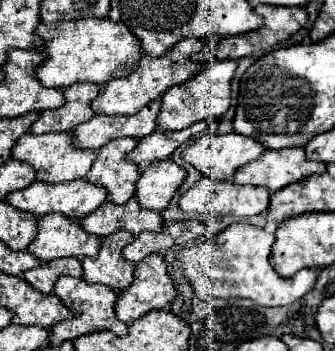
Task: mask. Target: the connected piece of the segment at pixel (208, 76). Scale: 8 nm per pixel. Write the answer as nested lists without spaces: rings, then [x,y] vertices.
[[[217,61],[203,67],[193,79],[171,87],[161,97],[161,111],[157,117],[157,129],[161,131],[179,131],[201,119],[217,119],[229,109],[231,95],[231,77],[237,69],[235,61]]]

